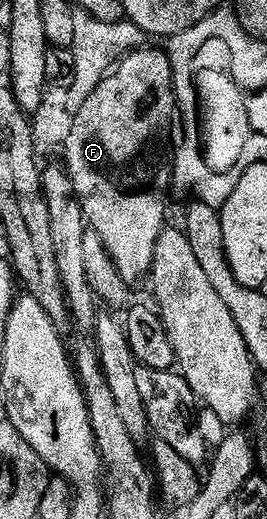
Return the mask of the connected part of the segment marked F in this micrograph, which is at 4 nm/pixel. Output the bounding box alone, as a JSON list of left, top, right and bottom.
[64,47,176,287]

